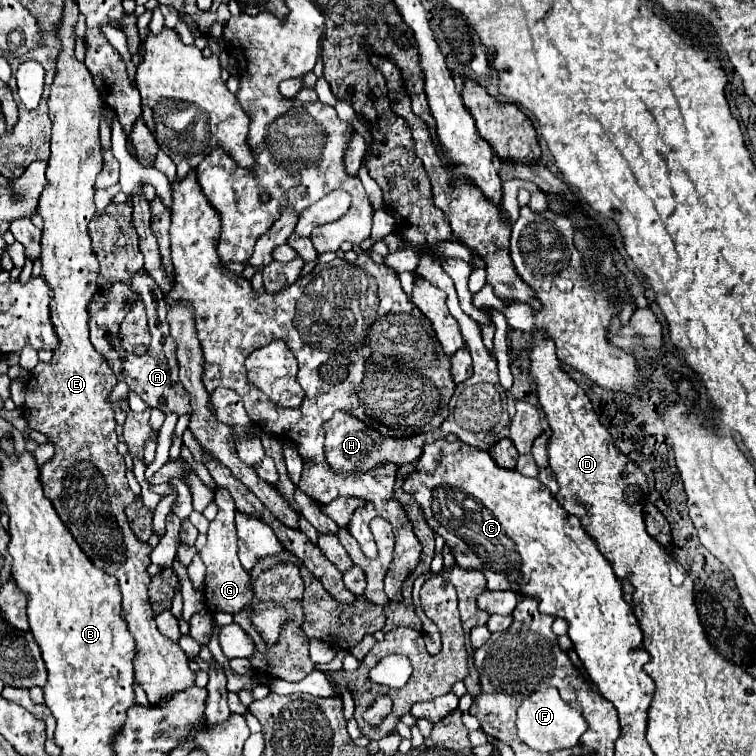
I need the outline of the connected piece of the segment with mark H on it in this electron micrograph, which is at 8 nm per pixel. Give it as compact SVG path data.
M336 412L330 422L326 422L326 456L330 466L336 472L350 474L352 470L366 472L378 464L384 462L394 462L394 464L406 464L406 462L416 462L422 456L422 448L426 444L426 436L418 434L412 438L382 438L378 432L372 428L366 428L360 420L354 420L352 416L344 412Z

